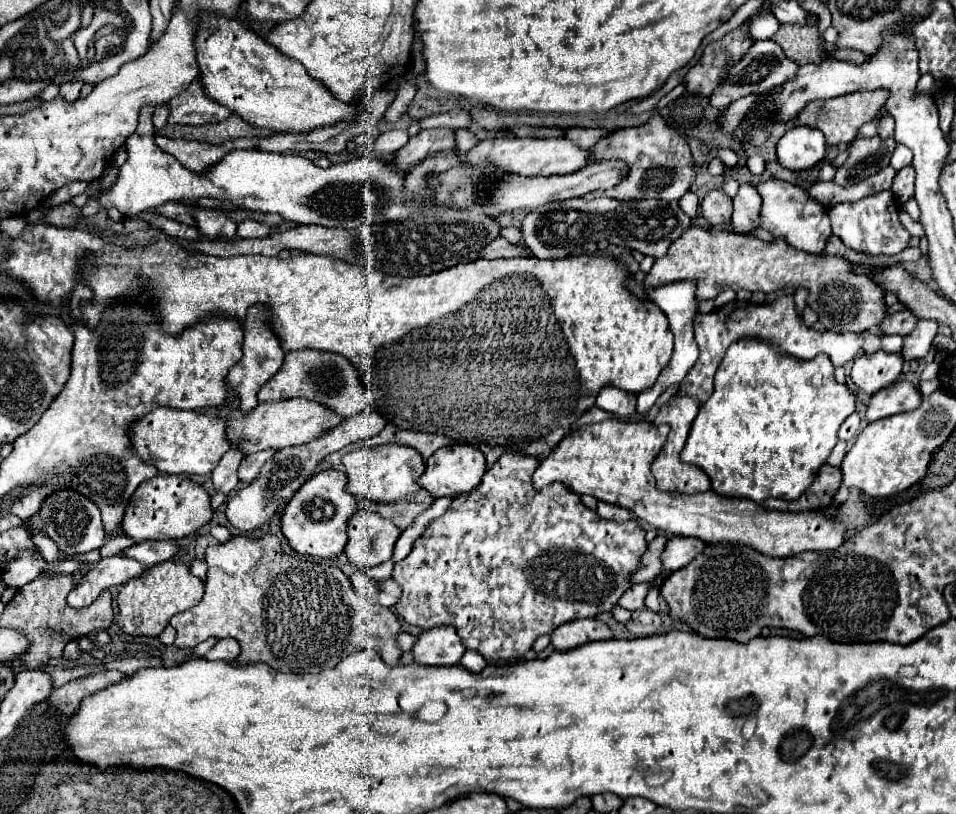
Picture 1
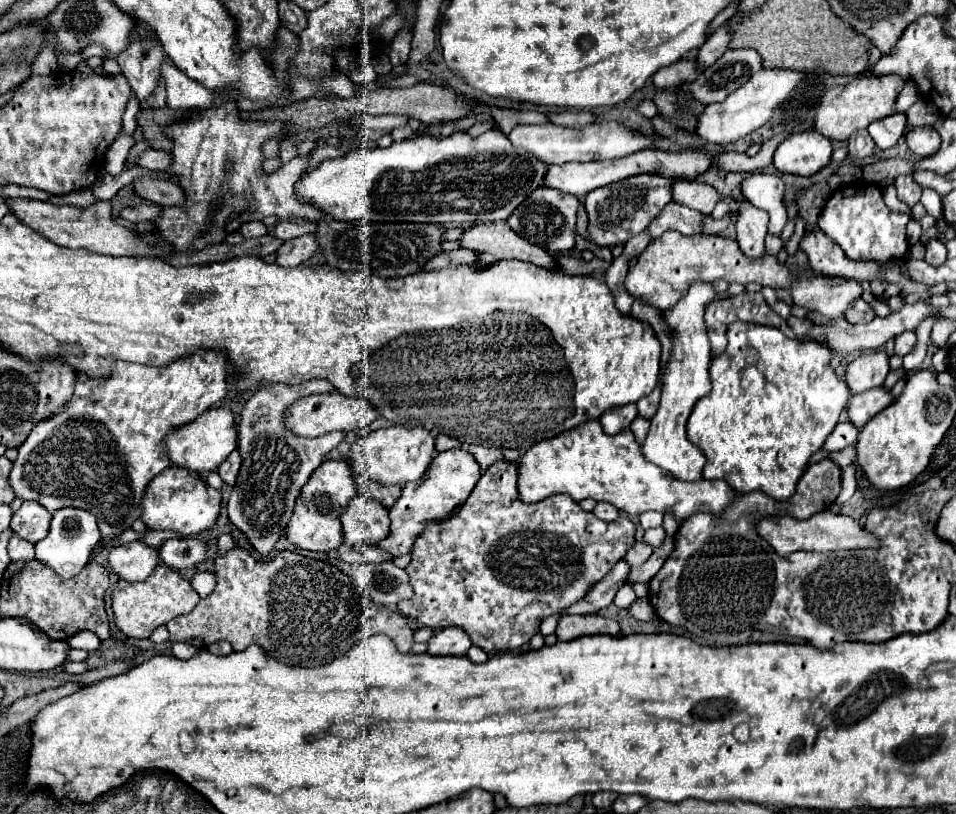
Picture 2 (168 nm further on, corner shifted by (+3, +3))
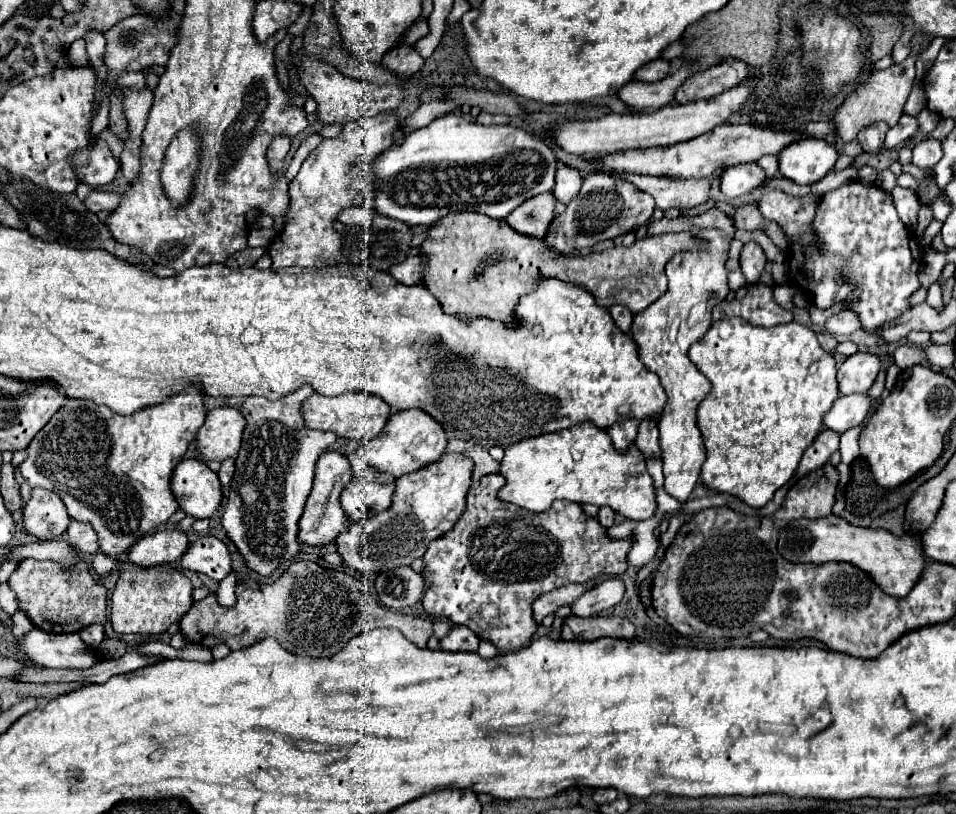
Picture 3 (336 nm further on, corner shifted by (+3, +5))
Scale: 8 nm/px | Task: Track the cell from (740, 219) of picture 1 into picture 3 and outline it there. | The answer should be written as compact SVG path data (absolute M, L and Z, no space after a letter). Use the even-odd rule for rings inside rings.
M754 242L744 244L742 256L740 256L740 268L742 268L742 272L744 272L750 286L760 284L764 266L766 266L766 256L764 256L762 248L758 244L754 244Z

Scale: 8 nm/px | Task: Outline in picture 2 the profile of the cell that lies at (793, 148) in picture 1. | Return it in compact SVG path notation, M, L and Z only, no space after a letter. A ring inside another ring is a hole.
M816 130L798 132L786 138L774 154L774 166L778 172L812 176L830 162L832 146Z

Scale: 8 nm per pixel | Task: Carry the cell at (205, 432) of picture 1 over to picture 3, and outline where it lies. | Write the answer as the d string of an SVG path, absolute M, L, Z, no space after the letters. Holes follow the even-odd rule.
M230 406L210 410L196 436L196 446L202 454L202 460L222 462L226 458L234 458L240 450L244 428L246 420L240 410Z

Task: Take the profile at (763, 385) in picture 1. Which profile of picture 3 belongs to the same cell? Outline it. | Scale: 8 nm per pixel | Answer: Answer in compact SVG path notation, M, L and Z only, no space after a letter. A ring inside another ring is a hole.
M726 318L716 320L706 336L690 346L688 358L712 384L710 394L698 408L698 426L706 446L702 484L708 490L736 496L752 508L764 508L774 492L794 476L804 450L822 428L822 416L840 396L832 354L820 348L816 332L798 322L762 328L746 324L746 320Z

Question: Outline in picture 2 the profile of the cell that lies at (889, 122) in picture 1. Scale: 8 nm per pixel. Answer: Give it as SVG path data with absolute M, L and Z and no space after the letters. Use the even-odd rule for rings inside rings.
M892 114L890 118L880 118L868 126L870 136L874 138L878 148L892 148L898 138L904 134L906 128L906 114Z

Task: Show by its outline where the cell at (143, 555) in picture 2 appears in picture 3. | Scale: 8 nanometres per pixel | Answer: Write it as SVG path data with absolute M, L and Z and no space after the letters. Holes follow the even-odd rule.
M158 530L158 532L146 534L144 538L140 538L128 552L128 558L130 562L142 568L150 568L156 564L170 564L182 558L182 554L186 554L188 544L190 540L186 532Z

